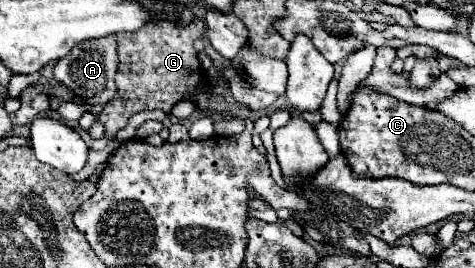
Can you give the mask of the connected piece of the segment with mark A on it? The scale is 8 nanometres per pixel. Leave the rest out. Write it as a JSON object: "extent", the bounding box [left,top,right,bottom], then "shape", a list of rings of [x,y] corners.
{"extent":[55,35,117,105],"shape":[[[115,35],[87,39],[75,45],[65,59],[59,59],[55,65],[55,79],[65,83],[77,97],[87,105],[105,105],[115,95],[115,71],[117,71],[117,43]]]}

